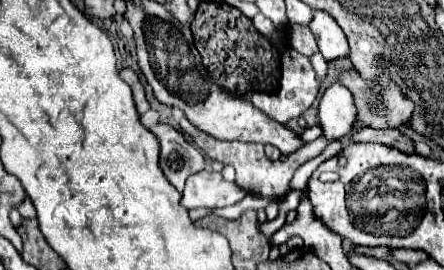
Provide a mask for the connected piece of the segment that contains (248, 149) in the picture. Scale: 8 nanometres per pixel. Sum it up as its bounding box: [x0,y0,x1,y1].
[180,118,322,198]

